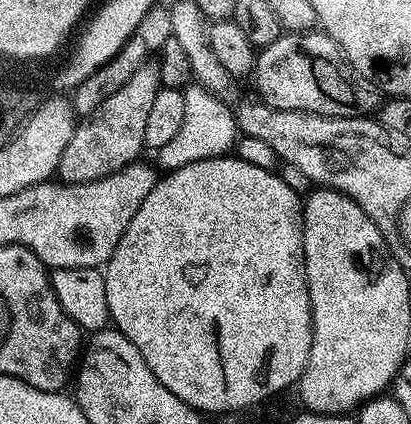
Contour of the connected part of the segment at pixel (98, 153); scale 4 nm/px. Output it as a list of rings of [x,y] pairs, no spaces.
[[[145,64],[138,68],[129,83],[110,96],[110,100],[103,102],[87,120],[77,125],[74,136],[70,136],[70,144],[66,144],[66,152],[62,152],[59,181],[64,184],[96,182],[137,161],[140,153],[146,150],[146,120],[150,116],[154,96],[158,96],[160,89],[160,72],[155,65]]]

